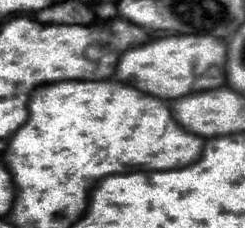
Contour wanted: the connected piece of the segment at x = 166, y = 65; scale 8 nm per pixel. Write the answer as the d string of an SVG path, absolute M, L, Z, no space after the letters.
M170 35L122 53L116 79L128 85L132 83L140 91L146 91L164 101L174 101L182 95L190 95L190 91L208 91L210 87L226 85L226 73L222 71L224 65L224 39L214 39L214 35Z

